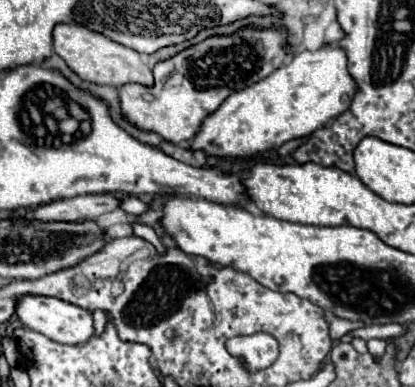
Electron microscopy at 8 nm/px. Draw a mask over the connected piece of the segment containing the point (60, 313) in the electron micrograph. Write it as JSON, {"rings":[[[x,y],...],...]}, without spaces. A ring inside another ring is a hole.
{"rings":[[[24,295],[22,299],[18,299],[18,311],[16,313],[18,313],[24,327],[30,327],[30,329],[34,329],[34,331],[50,337],[52,341],[58,341],[58,343],[82,345],[94,335],[94,321],[92,321],[90,311],[76,307],[76,305],[70,305],[66,301],[54,299],[54,297]]]}

